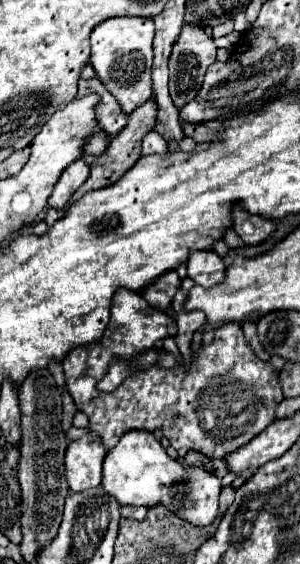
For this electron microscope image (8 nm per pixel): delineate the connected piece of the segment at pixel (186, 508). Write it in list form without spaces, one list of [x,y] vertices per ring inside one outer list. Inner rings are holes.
[[[130,430],[126,432],[120,442],[108,450],[106,458],[104,458],[104,470],[102,470],[102,486],[104,490],[114,496],[122,506],[156,506],[156,504],[164,504],[166,508],[170,508],[172,512],[176,512],[178,516],[182,516],[184,520],[190,520],[190,524],[198,524],[198,526],[206,526],[210,524],[216,514],[218,514],[218,494],[220,494],[220,480],[216,476],[212,476],[210,472],[202,470],[184,470],[182,464],[174,458],[170,458],[164,450],[164,446],[154,438],[152,432],[146,430]]]

